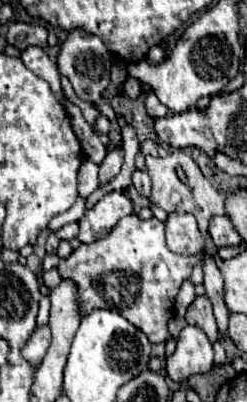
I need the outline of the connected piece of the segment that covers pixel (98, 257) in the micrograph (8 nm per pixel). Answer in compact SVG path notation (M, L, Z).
M131 214L119 220L105 238L75 248L57 270L63 280L75 282L83 316L95 308L115 310L143 330L153 344L159 344L169 338L167 322L173 316L175 296L183 280L191 276L195 262L199 262L197 256L181 256L167 248L165 226L157 218L141 220Z

